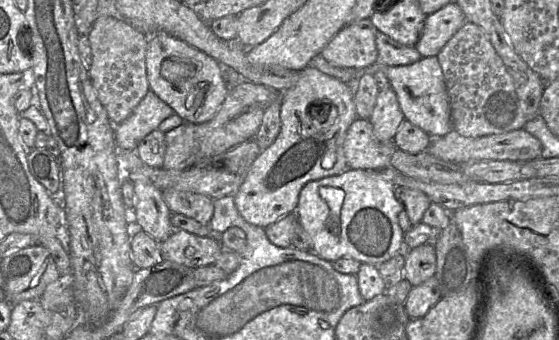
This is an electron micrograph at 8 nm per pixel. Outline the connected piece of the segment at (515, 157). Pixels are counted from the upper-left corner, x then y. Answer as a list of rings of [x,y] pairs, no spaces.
[[[523,128],[502,134],[493,134],[477,138],[462,136],[454,129],[451,129],[443,137],[433,138],[427,151],[441,160],[457,164],[493,160],[527,162],[541,158],[542,144],[538,138],[528,133]]]

